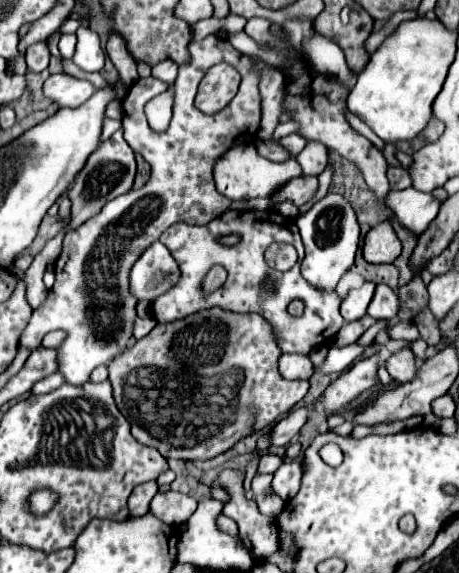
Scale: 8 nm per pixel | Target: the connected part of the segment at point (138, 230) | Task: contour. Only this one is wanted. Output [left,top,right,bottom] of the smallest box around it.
[20,36,262,386]

